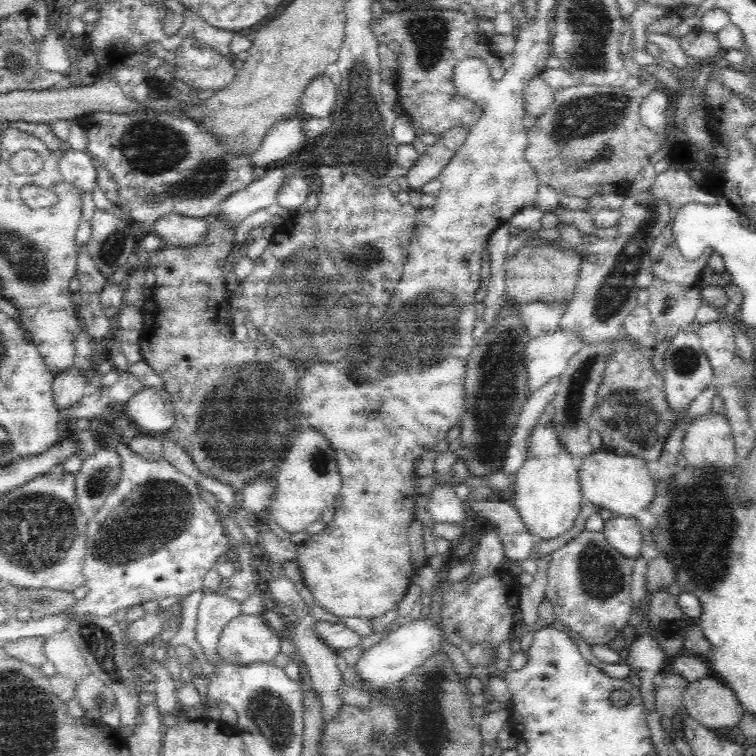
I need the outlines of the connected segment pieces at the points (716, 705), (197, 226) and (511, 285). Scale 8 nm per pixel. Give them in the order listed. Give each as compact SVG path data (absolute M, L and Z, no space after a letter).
M714 676L690 683L683 694L683 705L688 716L711 732L724 733L736 727L744 714L734 691Z
M170 213L157 220L152 233L162 240L162 246L189 247L203 241L207 228L206 219Z
M552 245L520 247L512 258L504 263L505 300L509 304L528 304L542 301L568 306L576 290L577 276L582 258L575 250L564 250Z

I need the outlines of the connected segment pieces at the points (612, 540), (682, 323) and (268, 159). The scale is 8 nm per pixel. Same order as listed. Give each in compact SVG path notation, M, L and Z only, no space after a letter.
M613 516L602 530L606 541L626 558L636 559L643 546L643 527L634 517Z
M654 278L646 289L649 292L647 307L655 328L654 340L670 340L675 334L689 330L703 303L700 286L684 289L678 283Z
M303 117L283 119L264 136L258 150L250 155L250 162L258 168L274 168L307 144L302 131Z

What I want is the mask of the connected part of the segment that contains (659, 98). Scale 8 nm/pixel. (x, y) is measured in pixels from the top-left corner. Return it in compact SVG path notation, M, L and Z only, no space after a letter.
M653 90L642 100L640 106L639 114L644 127L656 135L663 135L668 131L667 124L671 122L671 109L666 90Z

